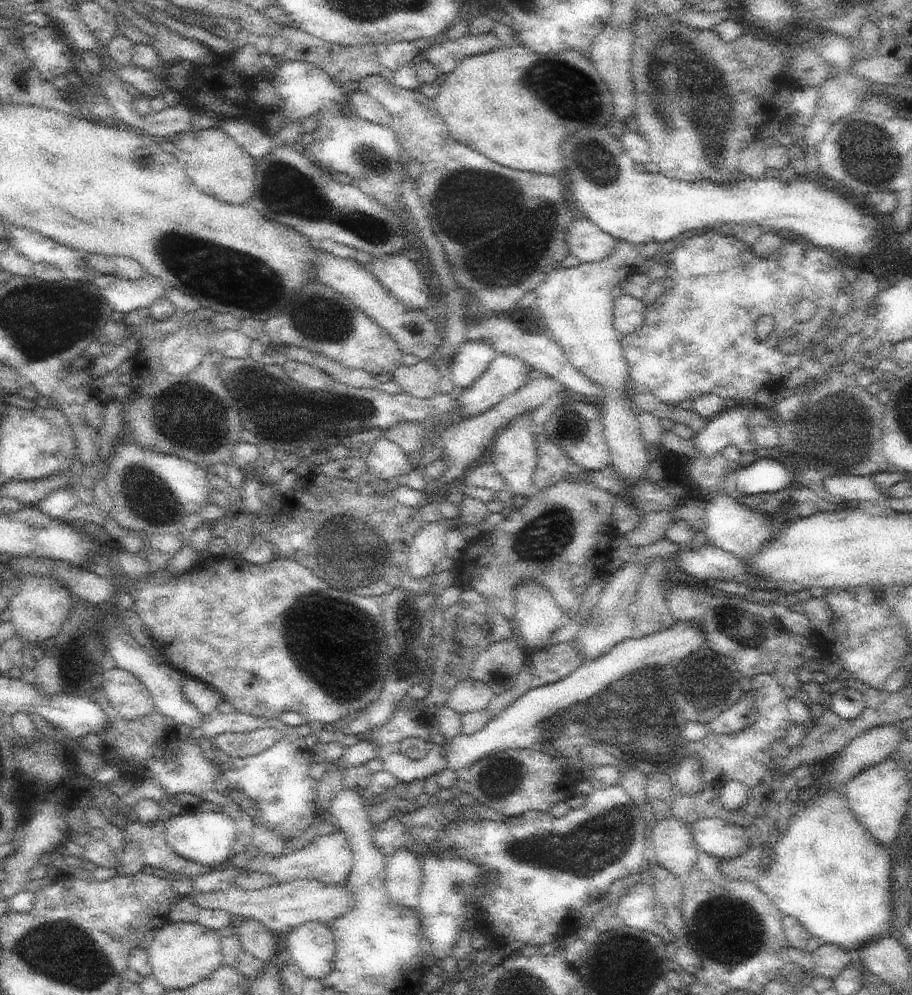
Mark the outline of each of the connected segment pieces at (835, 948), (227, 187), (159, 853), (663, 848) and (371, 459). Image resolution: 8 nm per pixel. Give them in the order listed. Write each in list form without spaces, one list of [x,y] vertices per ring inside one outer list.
[[[821,942],[814,951],[814,975],[835,979],[846,966],[851,964],[849,954],[841,946]]]
[[[202,129],[181,134],[175,139],[176,160],[190,180],[208,196],[231,205],[250,205],[254,200],[257,162],[224,129]]]
[[[164,810],[164,814],[154,822],[144,824],[136,821],[126,825],[123,830],[125,843],[138,843],[143,848],[145,864],[162,868],[169,877],[186,874],[191,879],[196,879],[214,871],[215,867],[188,860],[172,848],[165,833],[168,821],[172,818],[173,815]]]
[[[674,815],[656,821],[653,847],[657,861],[674,876],[689,876],[700,854],[691,826]]]
[[[387,436],[376,441],[366,457],[367,470],[387,481],[404,476],[419,465],[413,463],[398,443],[392,442]]]

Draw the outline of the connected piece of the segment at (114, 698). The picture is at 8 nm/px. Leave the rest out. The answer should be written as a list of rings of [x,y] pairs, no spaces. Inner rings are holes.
[[[113,667],[104,671],[101,684],[122,718],[133,721],[157,711],[151,692],[131,672]]]

